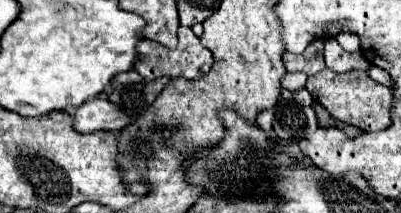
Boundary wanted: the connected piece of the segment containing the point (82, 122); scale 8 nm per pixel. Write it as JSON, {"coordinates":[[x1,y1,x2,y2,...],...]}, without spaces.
{"coordinates":[[94,98,84,102,72,114,72,126,78,132,94,132,94,130,122,130,128,124,128,116,120,112,120,108,106,98]]}

